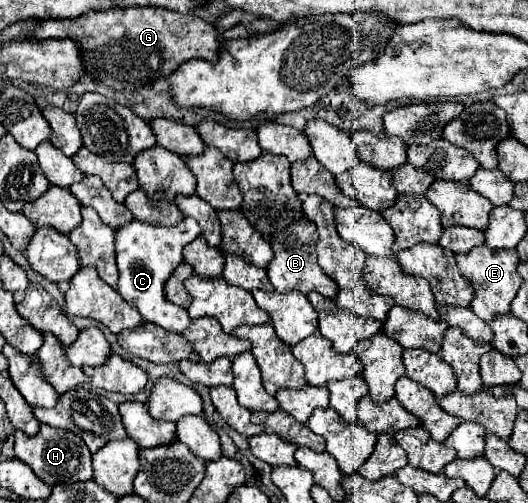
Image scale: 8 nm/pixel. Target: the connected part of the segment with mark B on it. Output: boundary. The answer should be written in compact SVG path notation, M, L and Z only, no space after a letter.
M307 219L293 221L285 231L271 237L271 247L273 247L275 257L267 267L267 277L279 293L301 291L307 295L309 291L319 291L327 299L337 297L337 285L333 283L333 279L329 279L321 271L321 267L317 263L315 243L317 243L317 227L315 227L315 223L311 223Z

